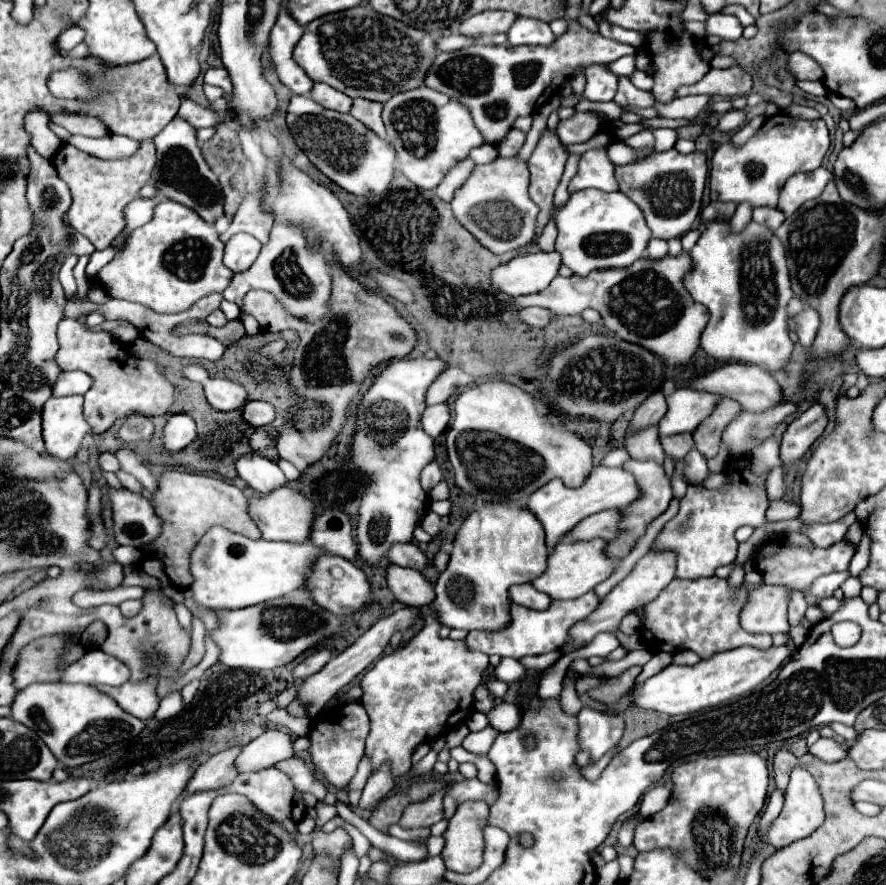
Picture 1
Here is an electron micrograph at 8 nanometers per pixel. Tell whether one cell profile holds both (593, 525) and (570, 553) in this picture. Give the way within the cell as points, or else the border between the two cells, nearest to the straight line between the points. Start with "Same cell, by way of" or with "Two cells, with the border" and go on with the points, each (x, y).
Two cells, with the border (566, 540), (584, 541), (593, 540), (594, 538), (601, 538), (609, 541)

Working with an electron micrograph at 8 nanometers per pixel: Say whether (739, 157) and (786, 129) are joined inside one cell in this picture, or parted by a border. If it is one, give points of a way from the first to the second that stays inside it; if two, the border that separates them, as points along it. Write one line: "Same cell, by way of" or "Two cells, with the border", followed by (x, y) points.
Same cell, by way of (765, 143)

